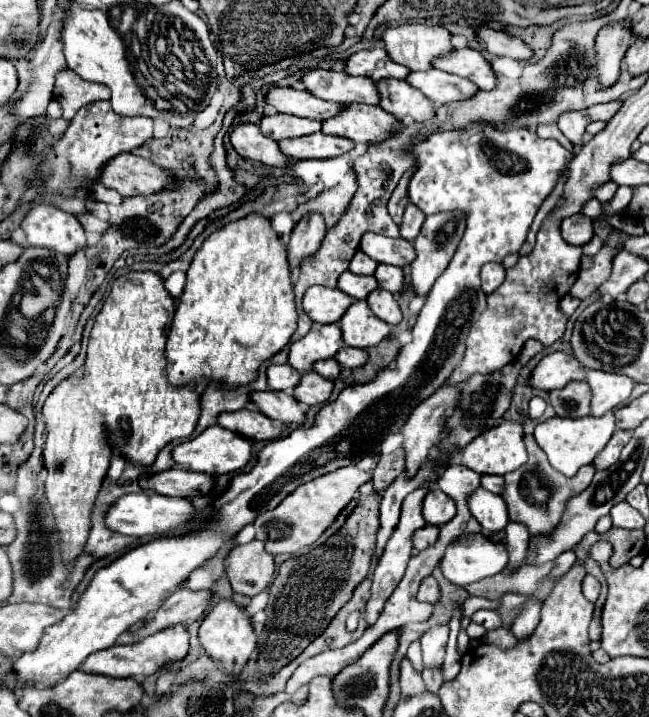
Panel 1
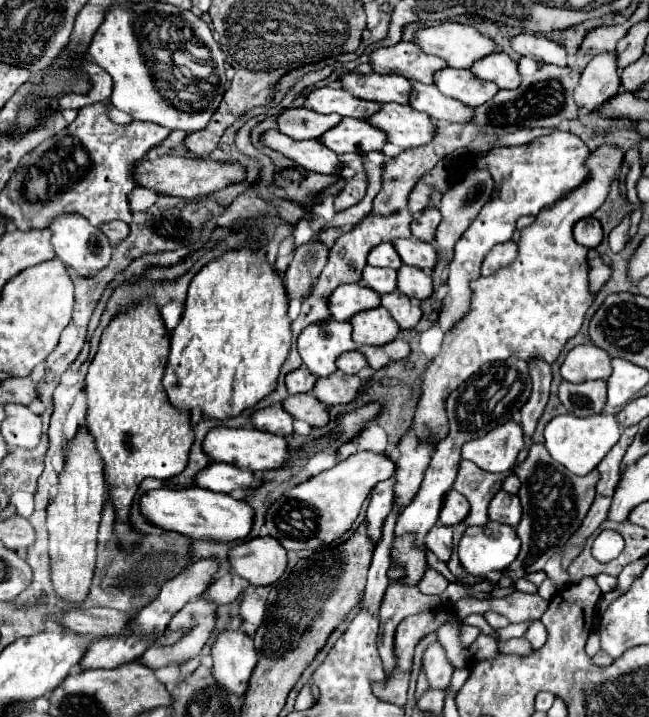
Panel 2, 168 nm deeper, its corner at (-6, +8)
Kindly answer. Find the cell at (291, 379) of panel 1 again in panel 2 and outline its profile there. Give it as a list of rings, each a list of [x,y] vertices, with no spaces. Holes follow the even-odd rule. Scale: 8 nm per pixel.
[[[299,368],[291,374],[285,376],[285,384],[289,394],[303,394],[303,392],[311,392],[313,386],[317,382],[317,376],[311,374],[307,368]]]

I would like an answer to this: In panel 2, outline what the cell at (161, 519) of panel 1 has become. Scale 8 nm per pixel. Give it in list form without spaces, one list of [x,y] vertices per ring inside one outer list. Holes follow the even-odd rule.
[[[185,488],[185,490],[151,490],[141,498],[141,510],[147,520],[153,524],[185,534],[189,538],[207,538],[219,542],[235,542],[247,538],[253,526],[253,508],[243,502],[235,500],[229,494],[211,492],[205,488]]]

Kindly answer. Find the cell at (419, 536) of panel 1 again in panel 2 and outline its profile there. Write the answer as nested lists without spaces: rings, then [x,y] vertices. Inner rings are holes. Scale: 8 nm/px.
[[[433,526],[425,544],[441,562],[449,562],[453,554],[453,530],[447,526]]]

